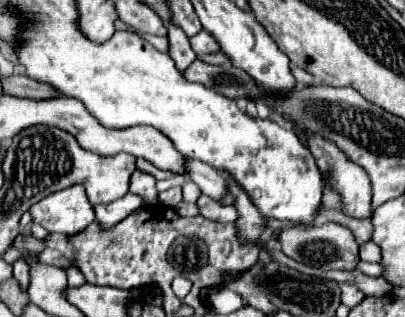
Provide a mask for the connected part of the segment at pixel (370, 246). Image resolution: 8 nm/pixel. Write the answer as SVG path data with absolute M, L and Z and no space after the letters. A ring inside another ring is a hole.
M367 241L360 246L359 257L362 261L377 263L377 261L381 261L381 249L373 241Z

